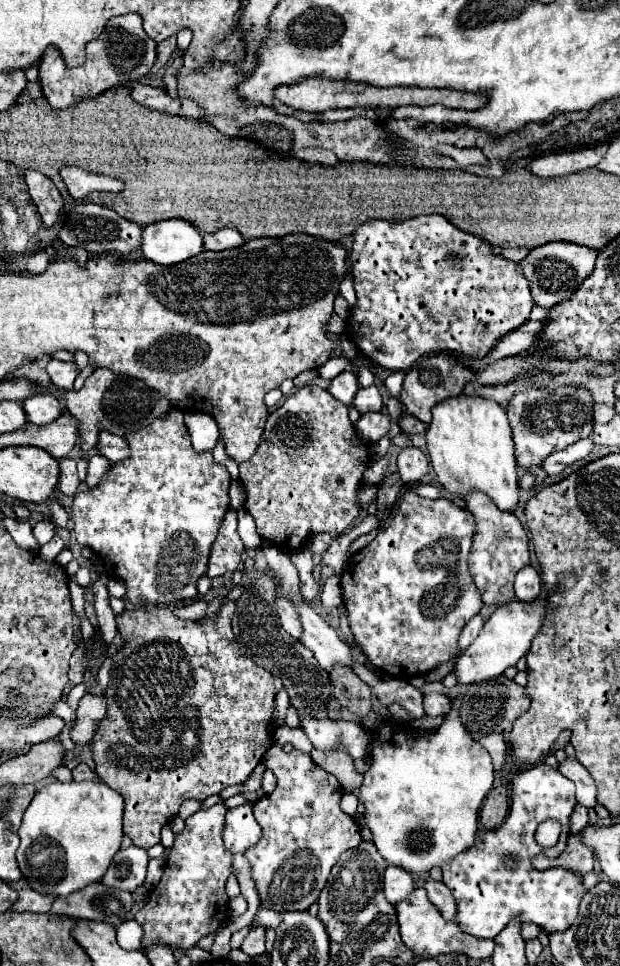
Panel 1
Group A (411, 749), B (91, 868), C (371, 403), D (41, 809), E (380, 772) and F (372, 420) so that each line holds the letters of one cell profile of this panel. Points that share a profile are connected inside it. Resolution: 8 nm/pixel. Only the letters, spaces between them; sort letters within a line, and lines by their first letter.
A E
B D
C
F

